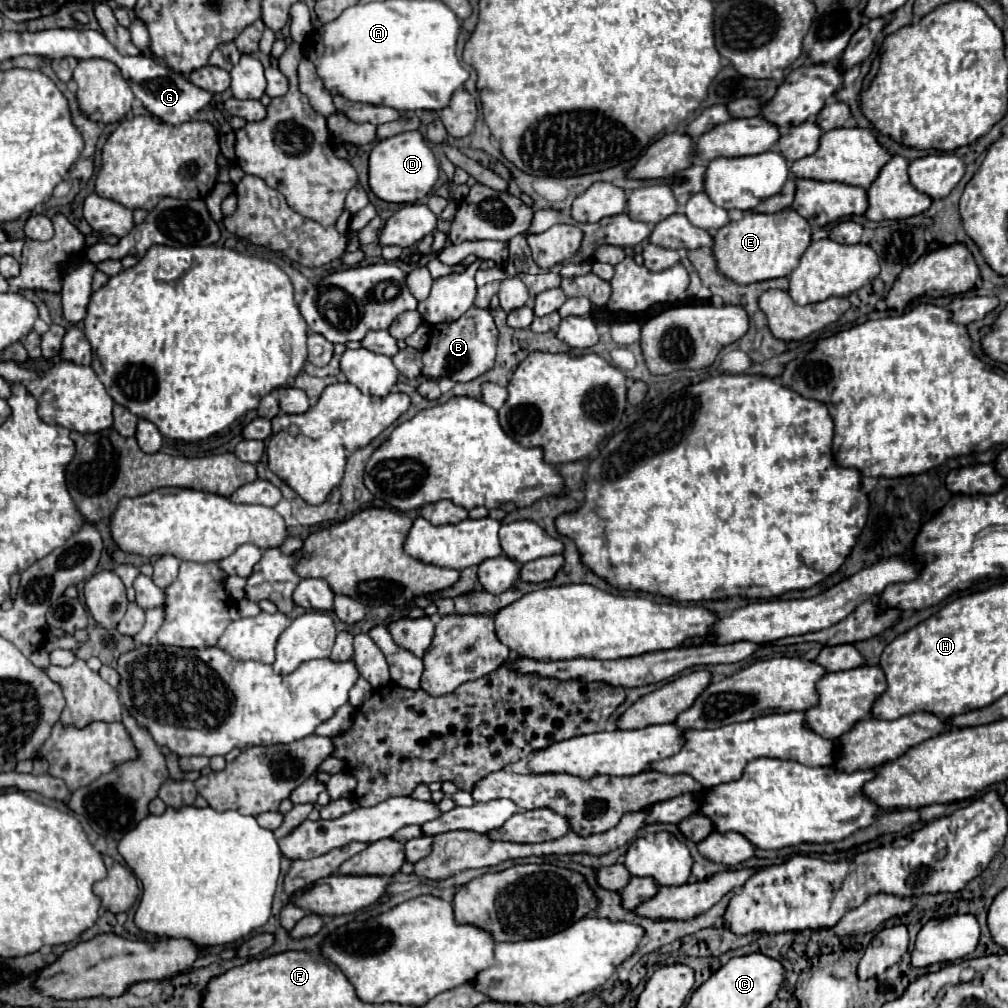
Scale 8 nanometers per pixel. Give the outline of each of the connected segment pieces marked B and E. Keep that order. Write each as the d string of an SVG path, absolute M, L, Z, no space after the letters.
M470 307L460 319L438 323L430 329L430 343L422 353L422 375L430 379L448 377L452 381L472 381L494 367L498 329L488 309Z
M782 209L772 215L746 213L740 221L730 221L714 235L714 259L718 271L738 285L750 285L766 279L790 275L806 247L810 245L810 225L794 209Z

